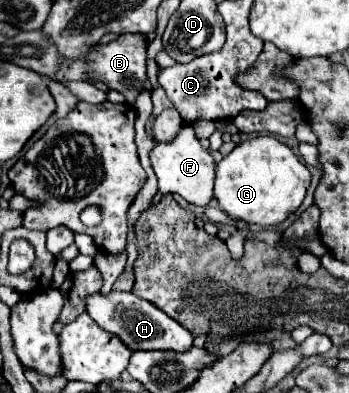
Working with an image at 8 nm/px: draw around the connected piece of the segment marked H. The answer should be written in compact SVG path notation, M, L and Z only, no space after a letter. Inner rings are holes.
M112 290L108 296L100 296L96 292L88 298L86 310L102 328L108 328L108 332L120 336L120 340L124 340L124 344L128 344L128 348L132 348L132 350L186 352L192 348L192 342L194 342L194 336L186 328L182 328L174 318L164 314L152 302L146 302L138 296L130 296L130 292L114 292Z

